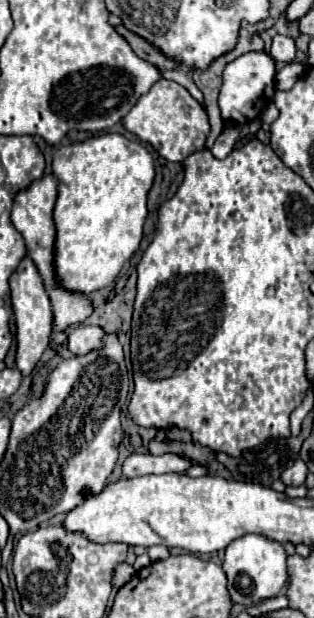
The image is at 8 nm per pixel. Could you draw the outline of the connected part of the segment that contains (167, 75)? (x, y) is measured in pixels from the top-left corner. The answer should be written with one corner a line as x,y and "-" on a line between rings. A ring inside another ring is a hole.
181,67
177,70
167,70
162,72
162,77
167,80
172,80
184,86
189,93
195,98
203,107
204,98
201,91
196,87
191,77
191,71
186,67

